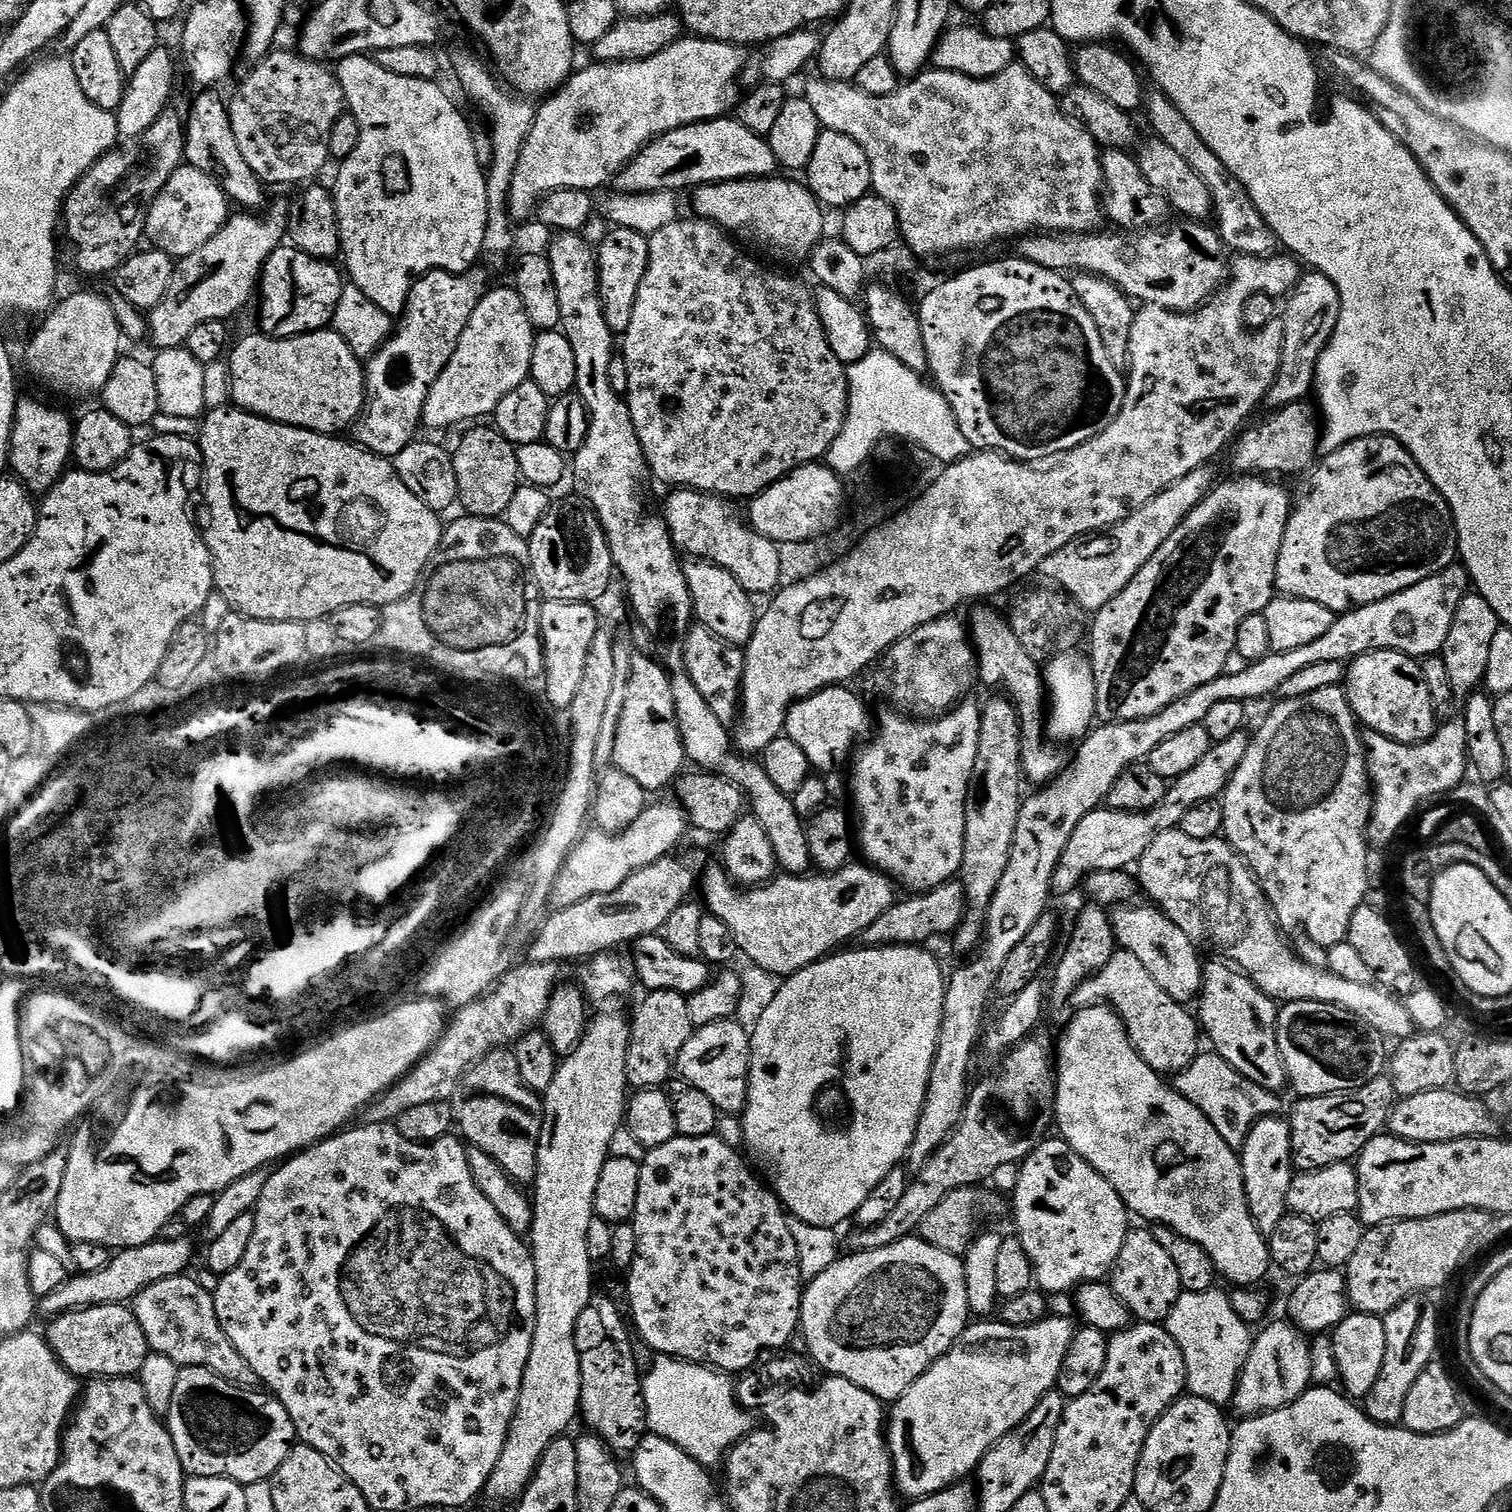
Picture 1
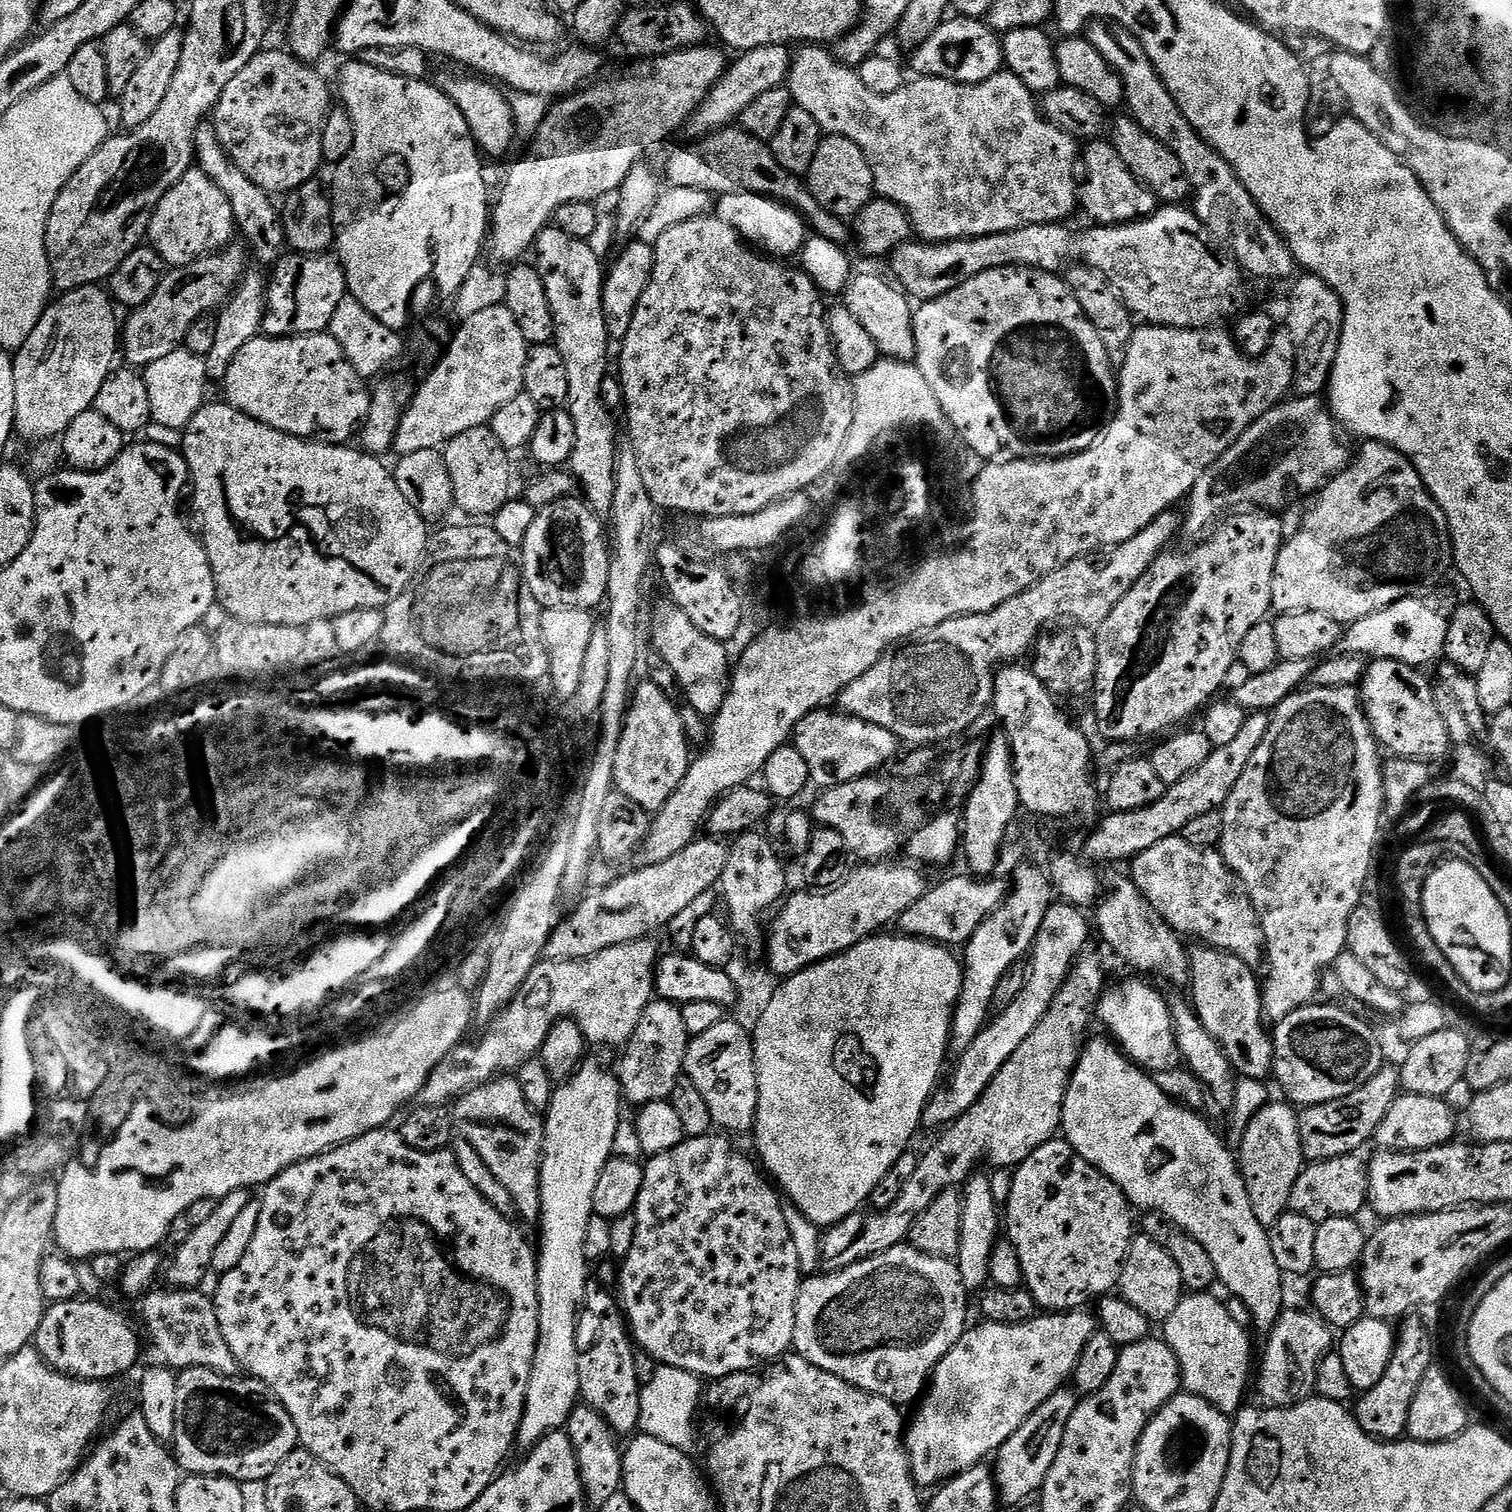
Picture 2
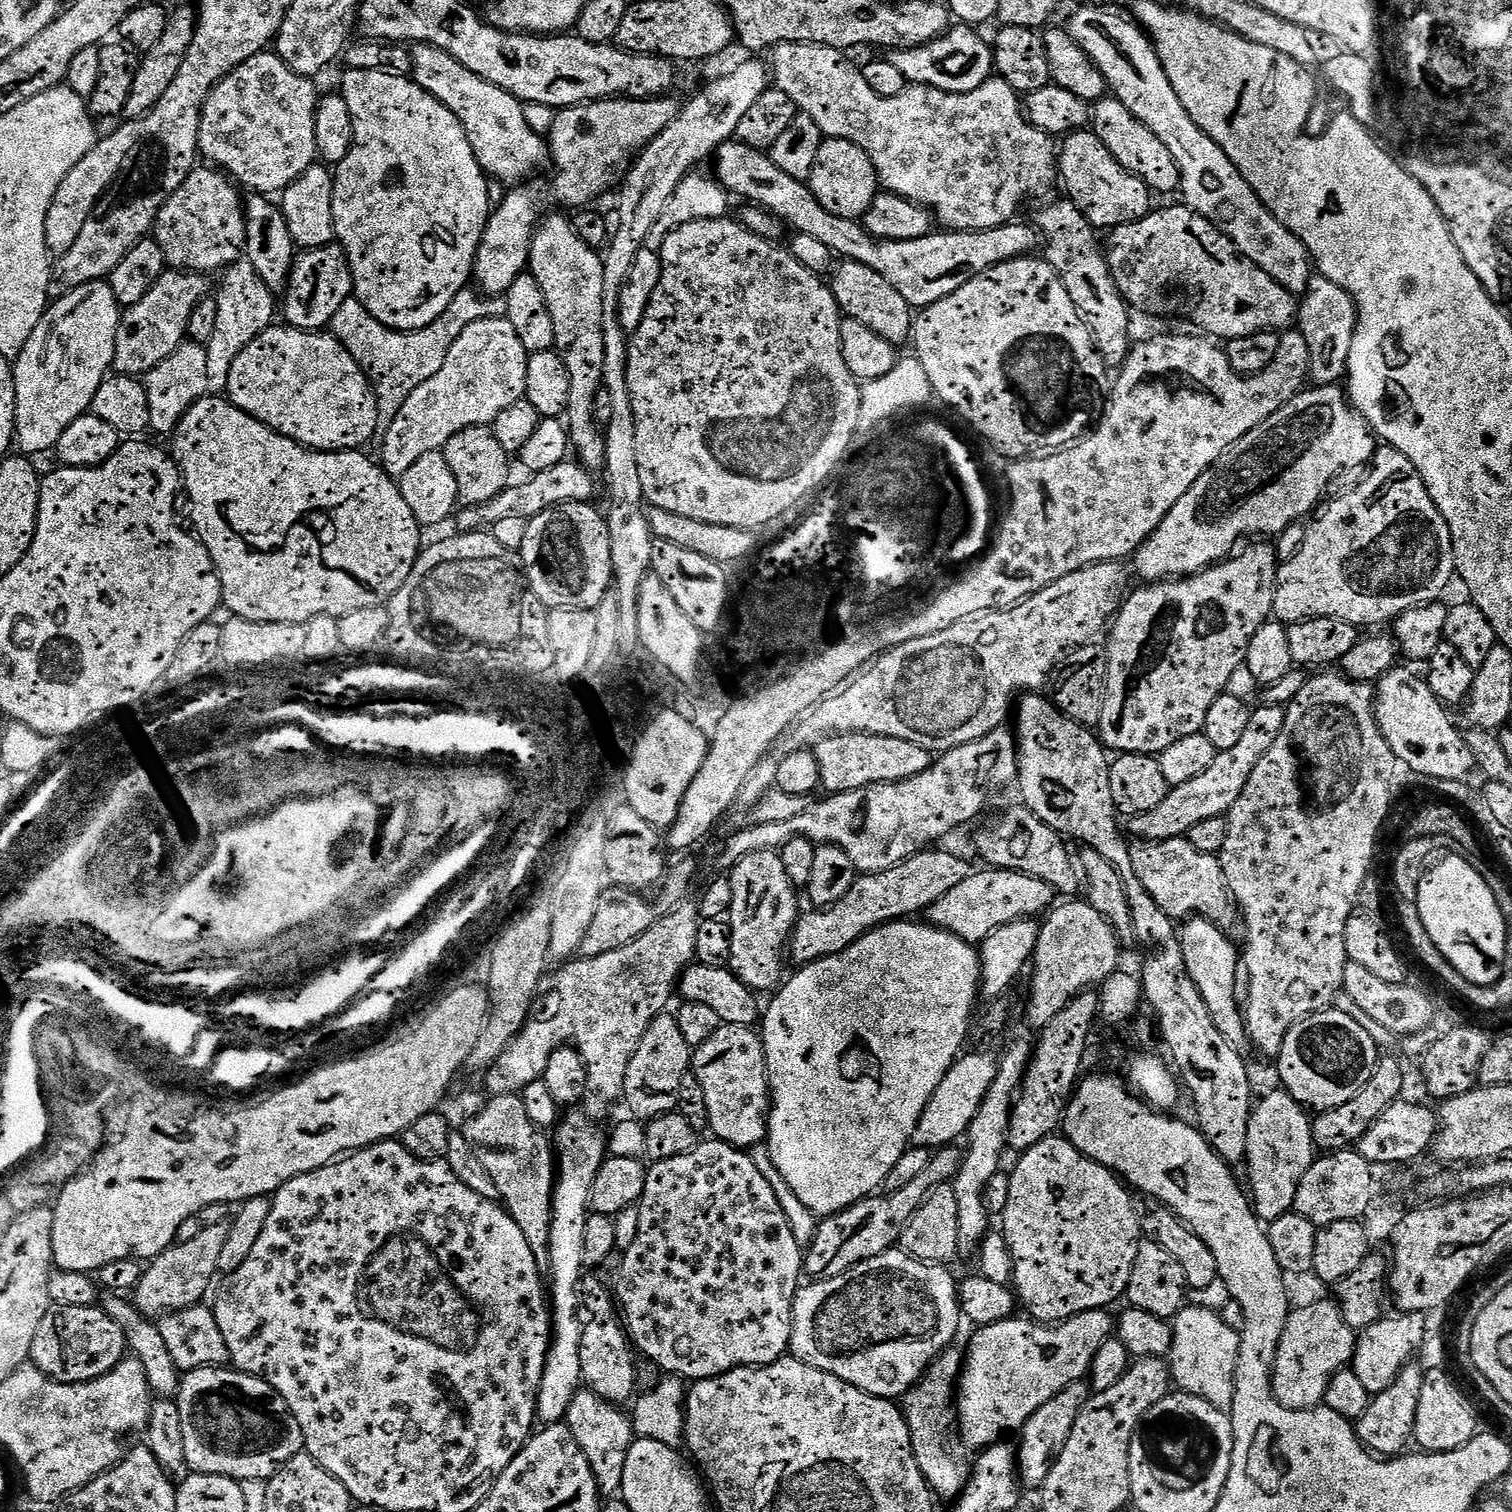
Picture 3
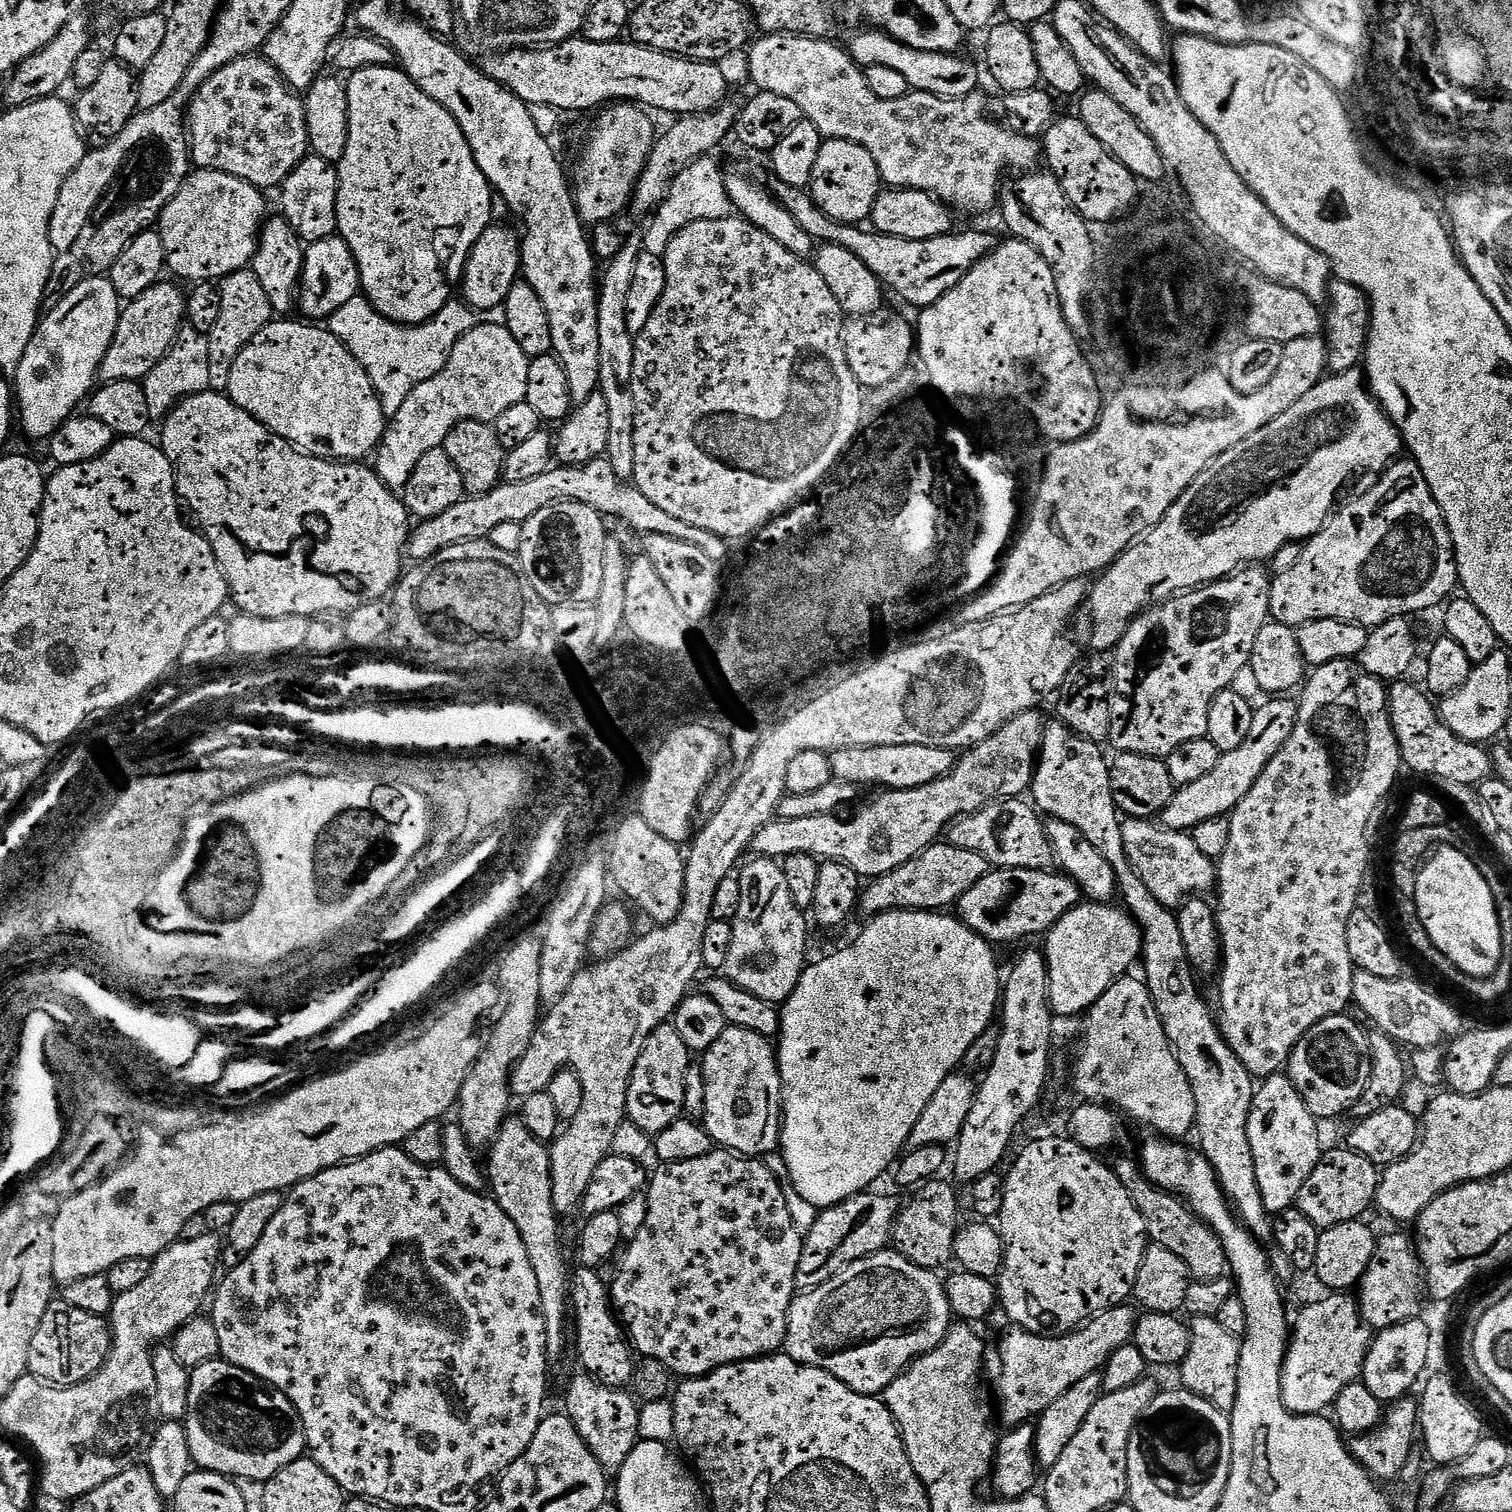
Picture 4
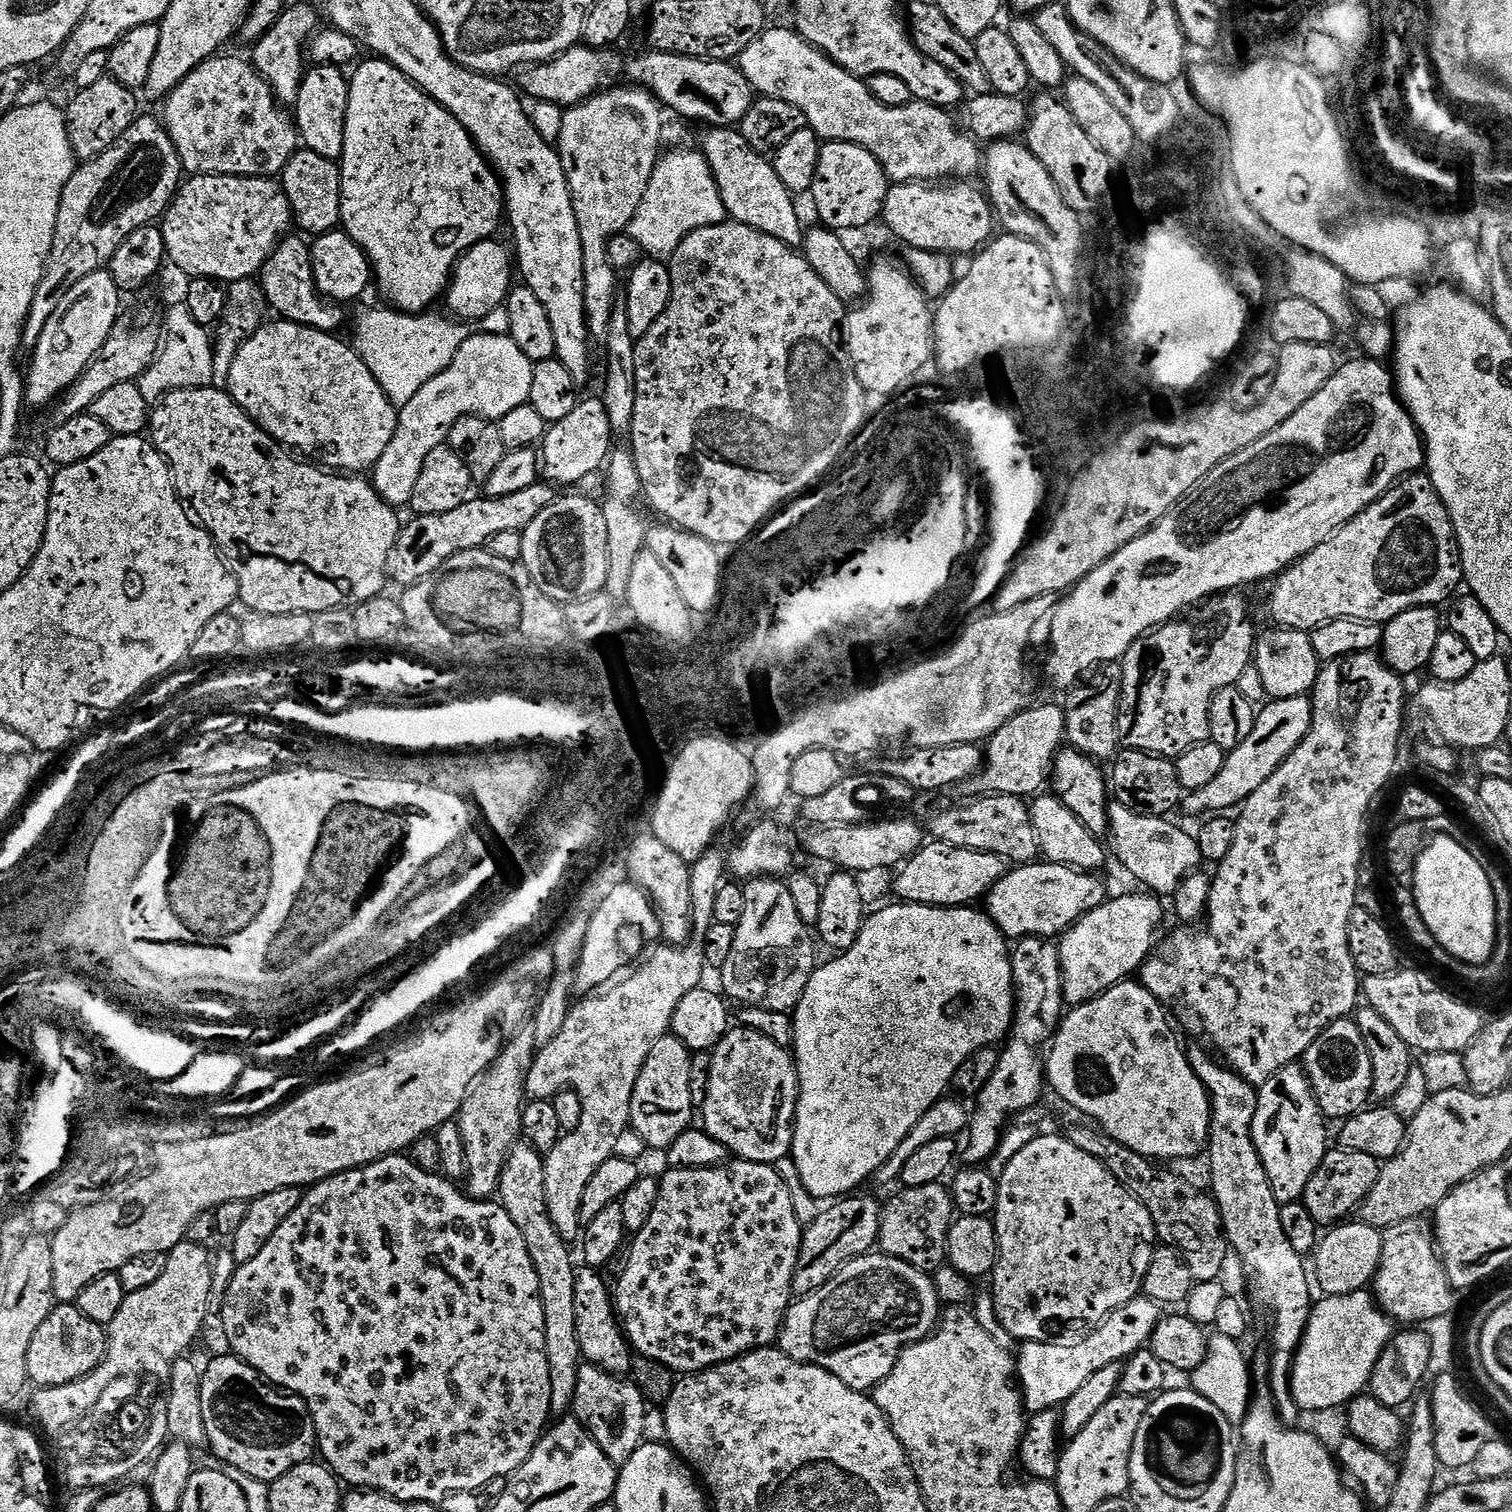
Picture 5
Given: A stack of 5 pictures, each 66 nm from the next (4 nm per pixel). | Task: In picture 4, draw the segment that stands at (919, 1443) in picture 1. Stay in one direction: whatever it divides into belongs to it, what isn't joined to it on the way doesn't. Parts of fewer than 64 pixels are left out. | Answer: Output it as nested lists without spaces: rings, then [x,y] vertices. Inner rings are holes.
[[[1128,1307],[1100,1312],[1087,1324],[1067,1334],[1039,1336],[1018,1327],[1006,1333],[1000,1340],[1000,1377],[996,1380],[996,1396],[1000,1399],[999,1415],[1000,1412],[1004,1415],[1008,1426],[1019,1426],[1039,1417],[1054,1401],[1062,1398],[1074,1382],[1082,1382],[1082,1378],[1091,1372],[1100,1372],[1114,1352],[1133,1339],[1138,1312],[1135,1307]]]

